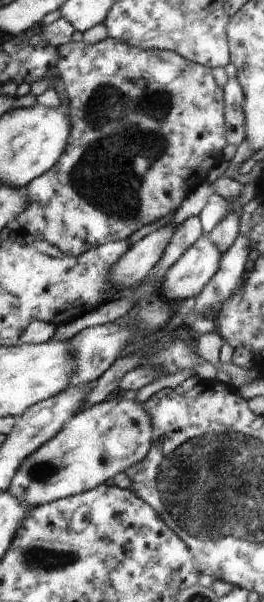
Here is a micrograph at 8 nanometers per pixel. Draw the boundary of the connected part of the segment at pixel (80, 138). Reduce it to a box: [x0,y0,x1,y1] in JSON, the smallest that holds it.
[17,37,227,256]

